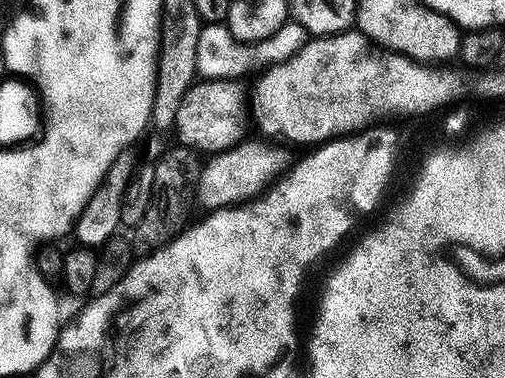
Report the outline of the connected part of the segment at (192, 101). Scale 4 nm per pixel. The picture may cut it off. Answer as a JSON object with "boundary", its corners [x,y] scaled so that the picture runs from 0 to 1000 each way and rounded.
{"boundary":[[[394,209],[364,249],[364,270],[356,270],[356,291],[349,291],[349,323],[343,347],[352,349],[350,378],[354,384],[382,392],[394,407],[422,407],[442,402],[448,392],[461,392],[465,381],[481,368],[479,307],[483,317],[483,243],[481,225],[467,212],[412,212]]]}

